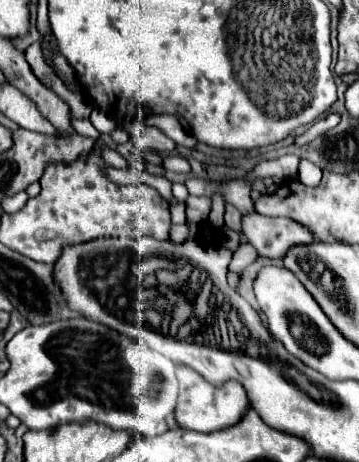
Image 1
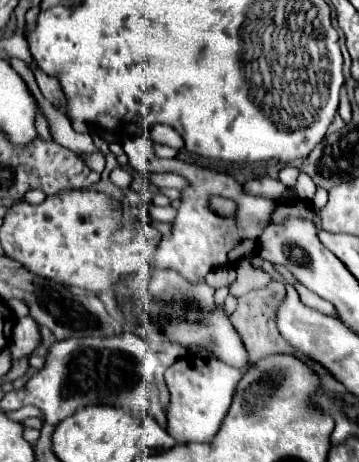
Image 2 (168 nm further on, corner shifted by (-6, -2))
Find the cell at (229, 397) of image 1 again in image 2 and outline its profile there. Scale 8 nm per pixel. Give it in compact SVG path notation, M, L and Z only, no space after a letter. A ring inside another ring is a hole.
M188 354L176 360L166 370L166 384L170 390L170 402L164 410L166 414L166 430L178 444L188 442L212 442L228 406L232 404L232 394L236 390L236 382L240 380L242 370L228 366L214 358L200 358Z

